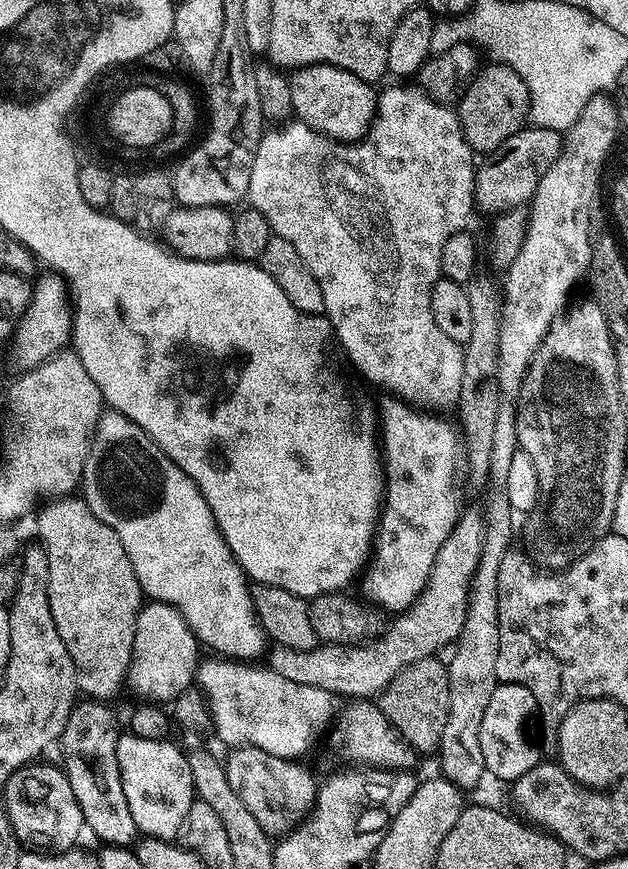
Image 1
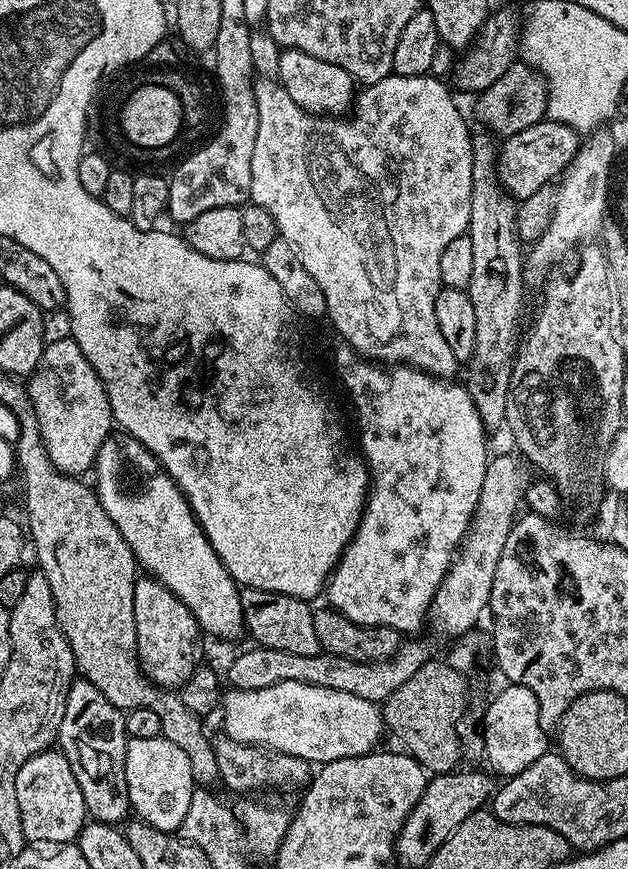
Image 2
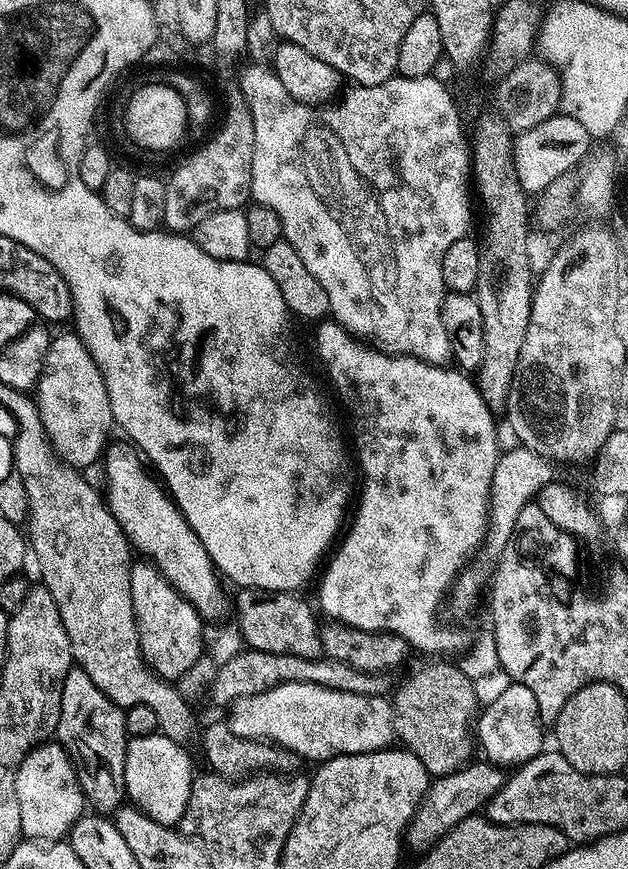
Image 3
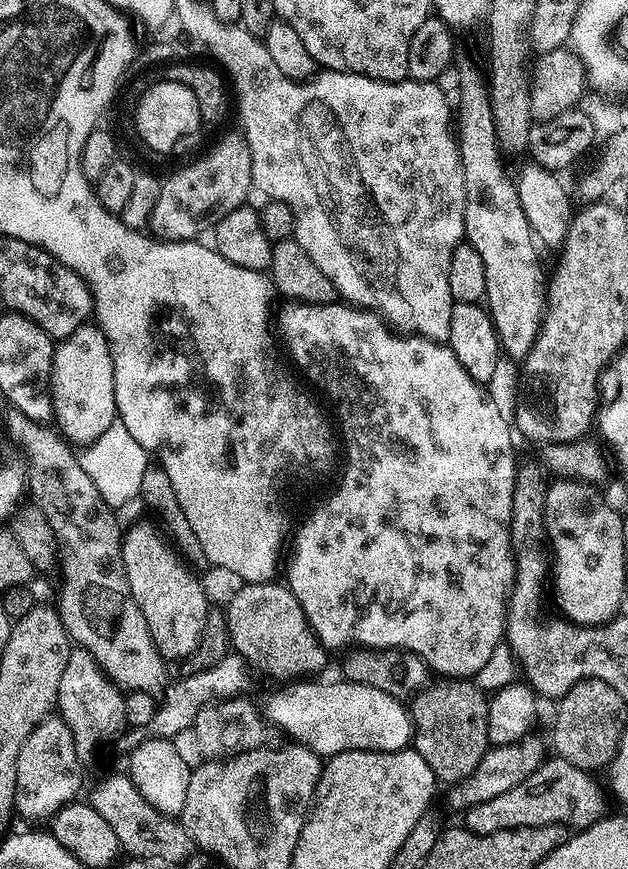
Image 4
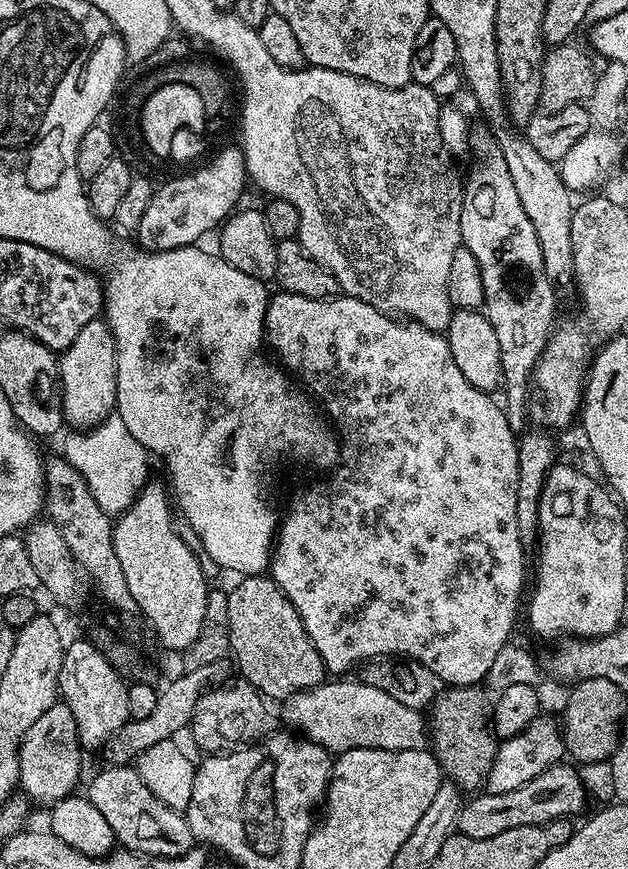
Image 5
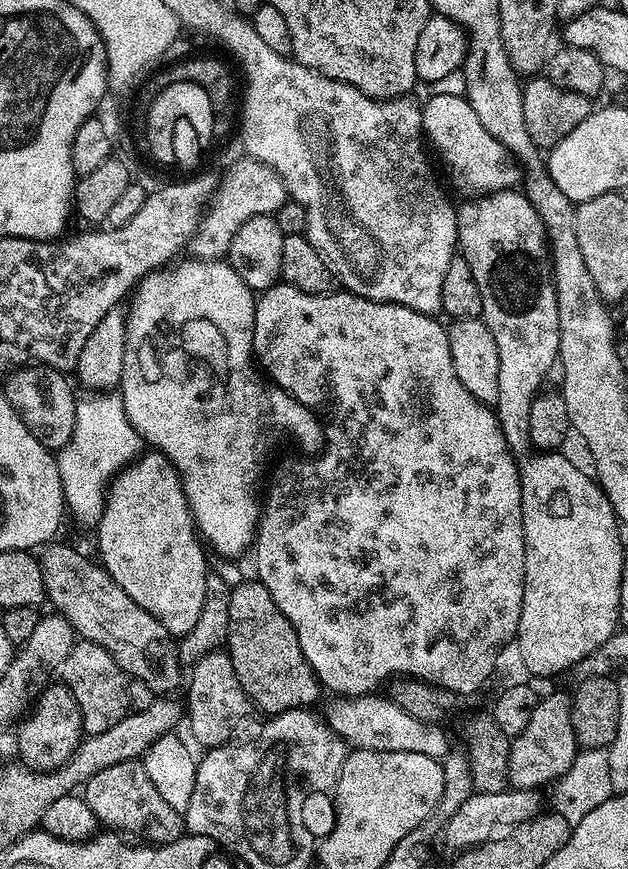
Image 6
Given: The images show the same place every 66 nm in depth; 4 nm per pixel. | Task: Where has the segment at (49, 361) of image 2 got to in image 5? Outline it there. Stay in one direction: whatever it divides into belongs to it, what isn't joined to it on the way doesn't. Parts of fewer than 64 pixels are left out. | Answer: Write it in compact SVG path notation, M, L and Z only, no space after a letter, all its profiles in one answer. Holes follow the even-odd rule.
M97 318L86 322L78 330L78 338L70 342L58 360L58 391L64 406L64 418L76 430L89 430L103 423L116 412L116 339L108 328L107 320Z

